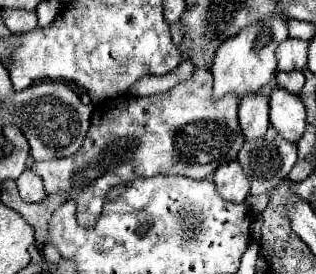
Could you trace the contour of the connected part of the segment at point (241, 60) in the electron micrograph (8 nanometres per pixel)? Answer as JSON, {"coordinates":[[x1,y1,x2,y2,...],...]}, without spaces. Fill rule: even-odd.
{"coordinates":[[273,16,265,18,265,22,257,22,257,26,249,26,241,30,241,34,225,40,217,52,211,66,213,74,213,96,221,98,225,94,235,92,239,98,247,94,261,92,267,84,273,82,277,74,277,60,275,60,275,48,287,38,287,18,285,16]]}

